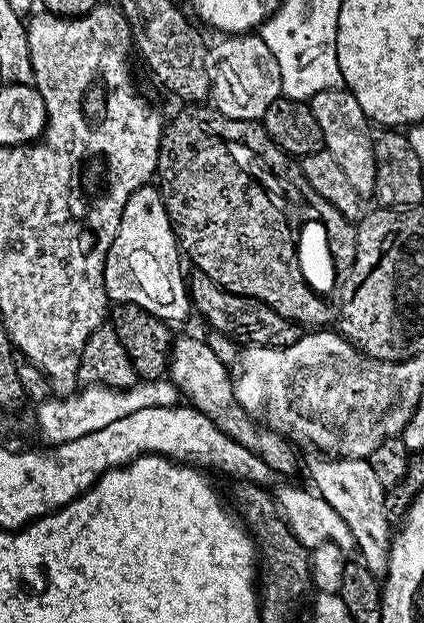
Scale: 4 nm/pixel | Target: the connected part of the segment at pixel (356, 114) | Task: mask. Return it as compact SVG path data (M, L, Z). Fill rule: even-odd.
M334 86L325 92L317 92L317 96L309 99L309 105L313 116L317 116L317 124L321 124L323 133L323 144L325 149L333 152L337 159L337 164L341 164L341 169L345 171L345 177L349 179L349 185L358 192L360 199L367 200L375 193L375 181L377 180L377 164L373 156L373 144L369 133L369 119L367 114L357 104L357 96L353 96L350 90Z

